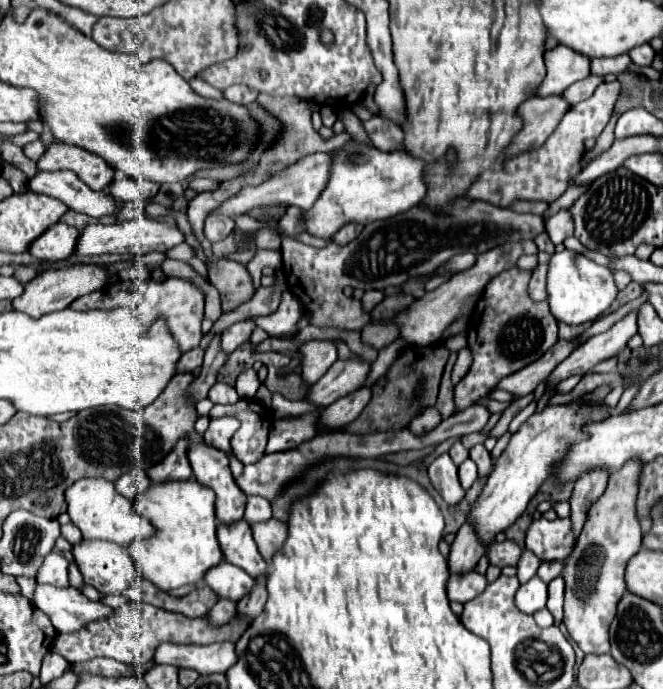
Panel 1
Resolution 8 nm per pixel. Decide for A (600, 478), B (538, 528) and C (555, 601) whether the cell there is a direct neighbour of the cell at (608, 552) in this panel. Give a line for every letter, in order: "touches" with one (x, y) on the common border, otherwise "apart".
A: touches (592, 506)
B: touches (571, 550)
C: touches (563, 597)

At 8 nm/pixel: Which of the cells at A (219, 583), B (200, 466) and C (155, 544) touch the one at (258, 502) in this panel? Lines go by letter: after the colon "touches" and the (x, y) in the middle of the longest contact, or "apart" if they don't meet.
A: apart
B: touches (245, 507)
C: apart

